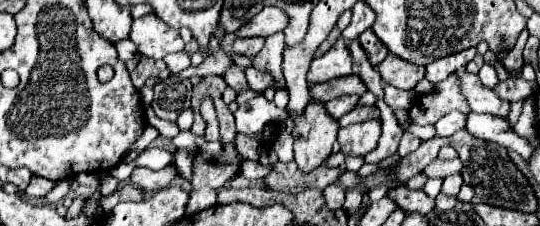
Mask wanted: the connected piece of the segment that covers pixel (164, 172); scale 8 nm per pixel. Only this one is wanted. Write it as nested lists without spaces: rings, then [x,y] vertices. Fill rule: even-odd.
[[[173,164],[158,171],[150,170],[147,167],[135,167],[129,183],[133,183],[135,187],[149,193],[149,191],[159,191],[169,186],[177,176],[179,176],[179,173],[177,173]]]

